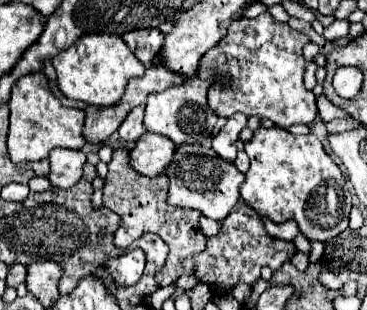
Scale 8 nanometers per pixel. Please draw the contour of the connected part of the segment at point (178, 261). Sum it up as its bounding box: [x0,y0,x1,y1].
[103,149,205,287]

